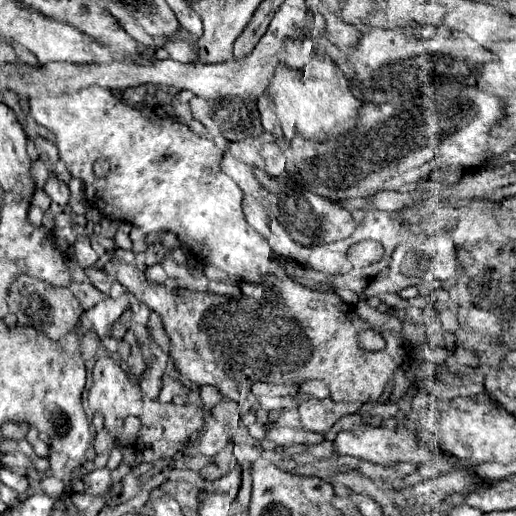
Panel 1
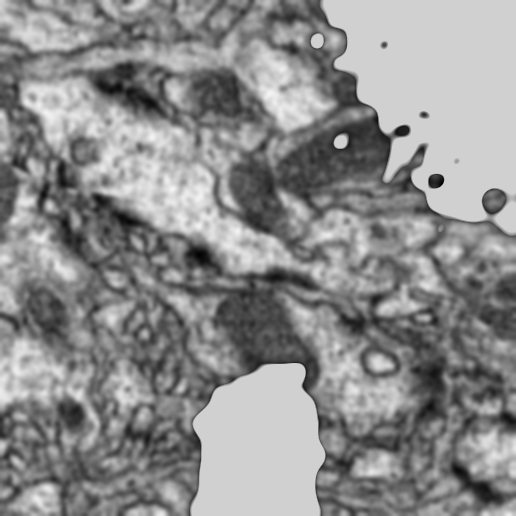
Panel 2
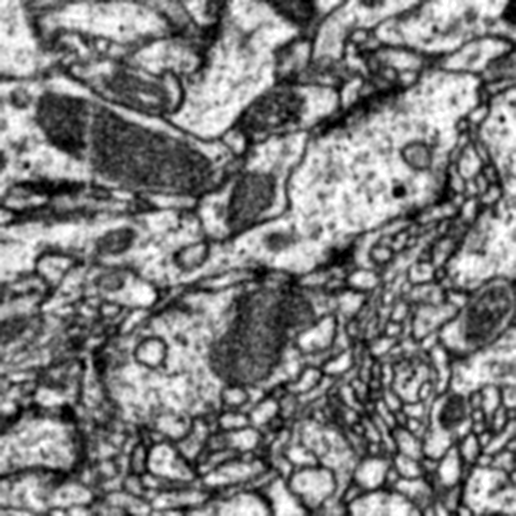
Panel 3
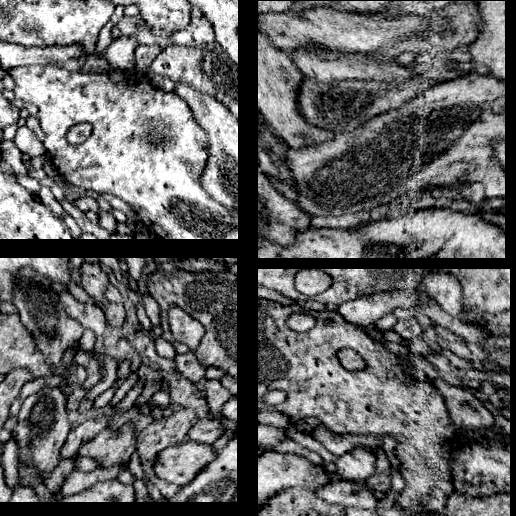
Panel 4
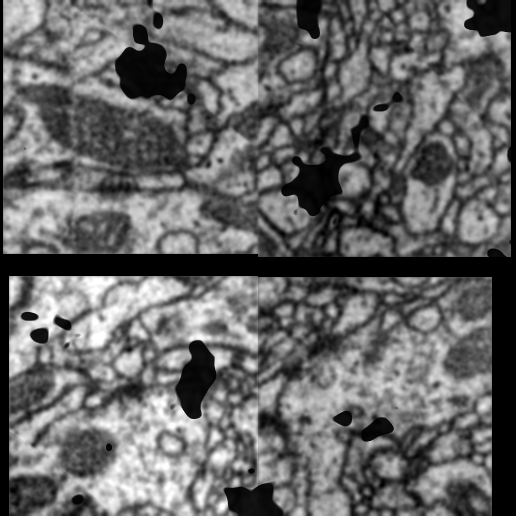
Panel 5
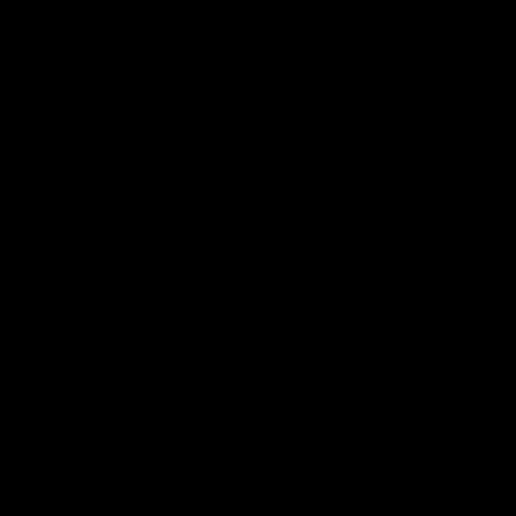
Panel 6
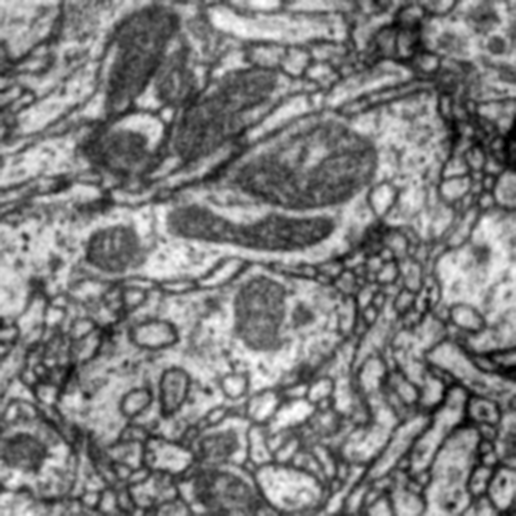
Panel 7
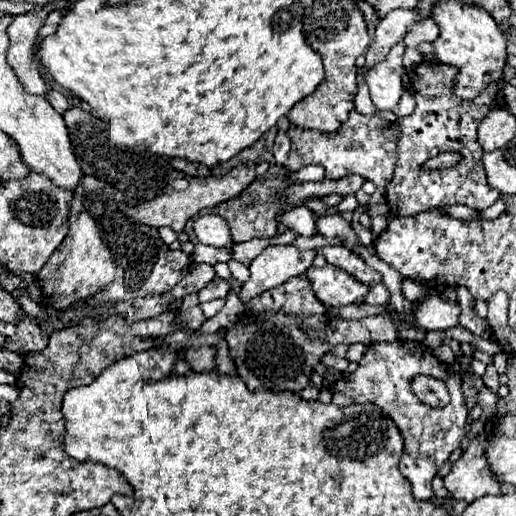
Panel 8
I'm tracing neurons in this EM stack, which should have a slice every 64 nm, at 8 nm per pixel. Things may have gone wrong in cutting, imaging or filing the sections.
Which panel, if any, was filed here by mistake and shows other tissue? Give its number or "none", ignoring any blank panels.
8

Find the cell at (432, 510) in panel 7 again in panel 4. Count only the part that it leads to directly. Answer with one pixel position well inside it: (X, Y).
(42, 422)

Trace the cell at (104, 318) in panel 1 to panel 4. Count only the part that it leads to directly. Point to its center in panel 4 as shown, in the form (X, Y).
(90, 316)

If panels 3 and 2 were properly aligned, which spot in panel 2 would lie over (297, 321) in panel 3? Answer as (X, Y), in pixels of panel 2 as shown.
(232, 323)

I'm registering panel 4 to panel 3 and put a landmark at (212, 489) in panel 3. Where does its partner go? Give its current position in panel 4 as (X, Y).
(314, 481)

